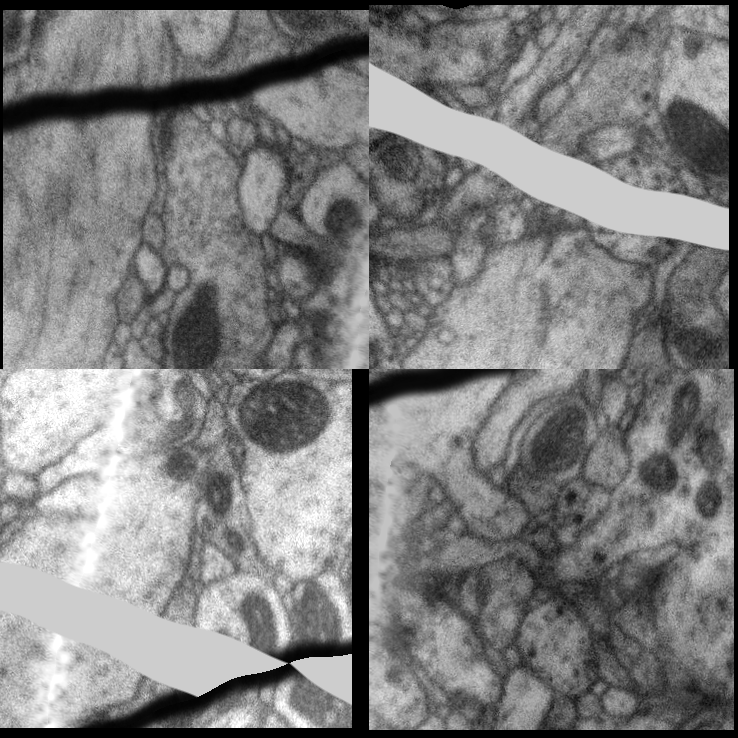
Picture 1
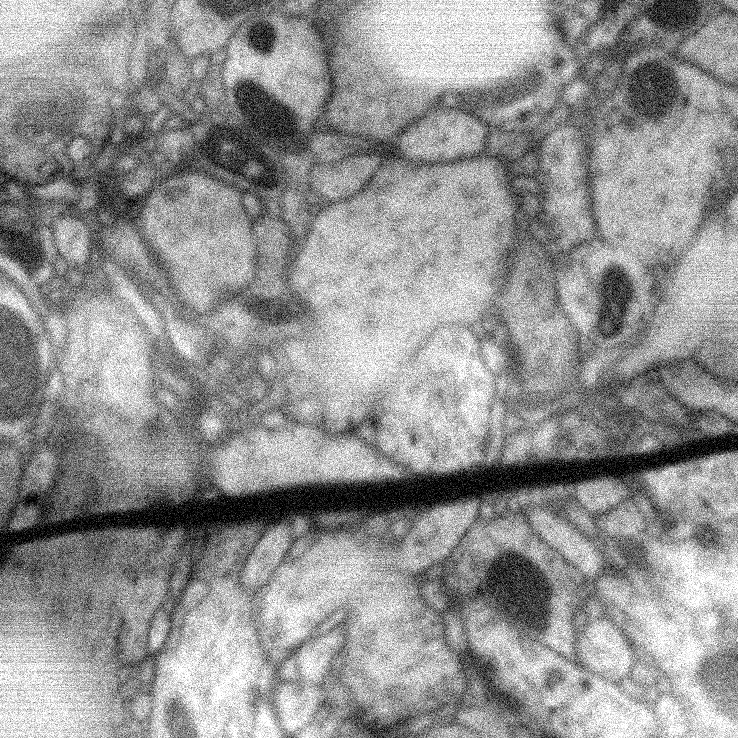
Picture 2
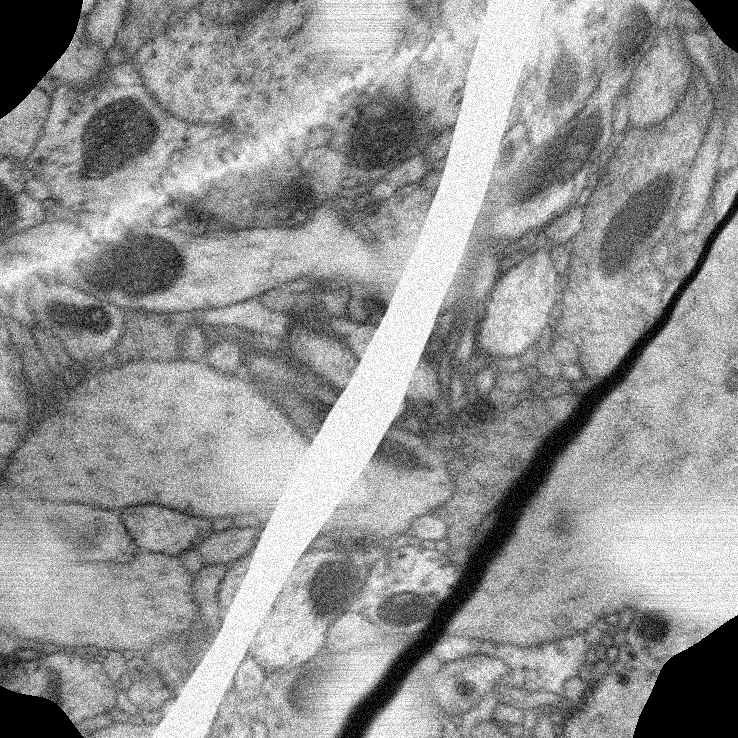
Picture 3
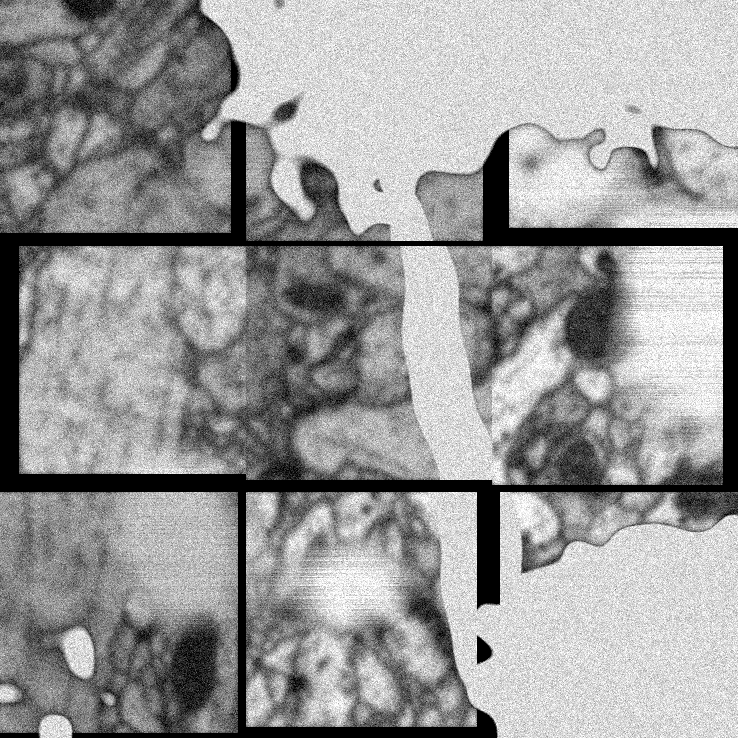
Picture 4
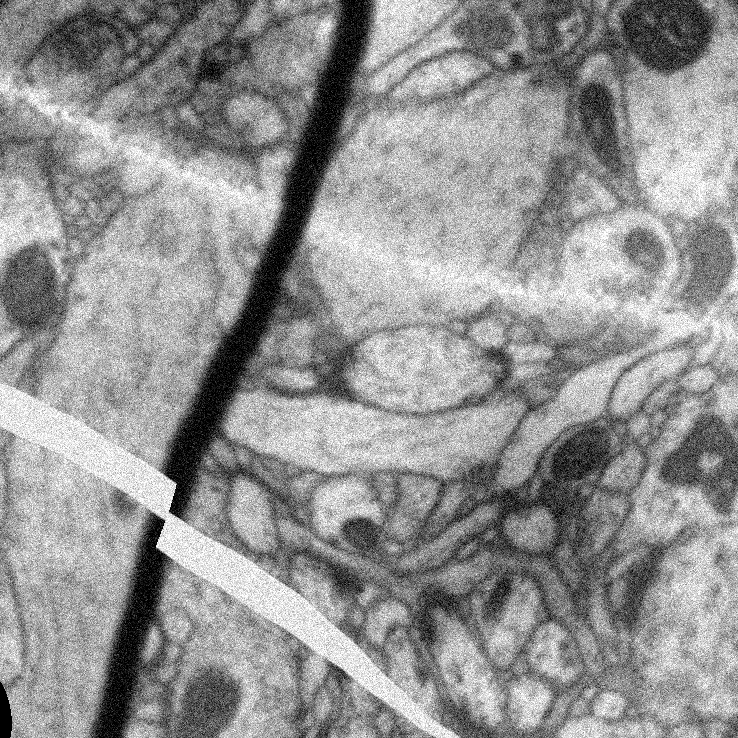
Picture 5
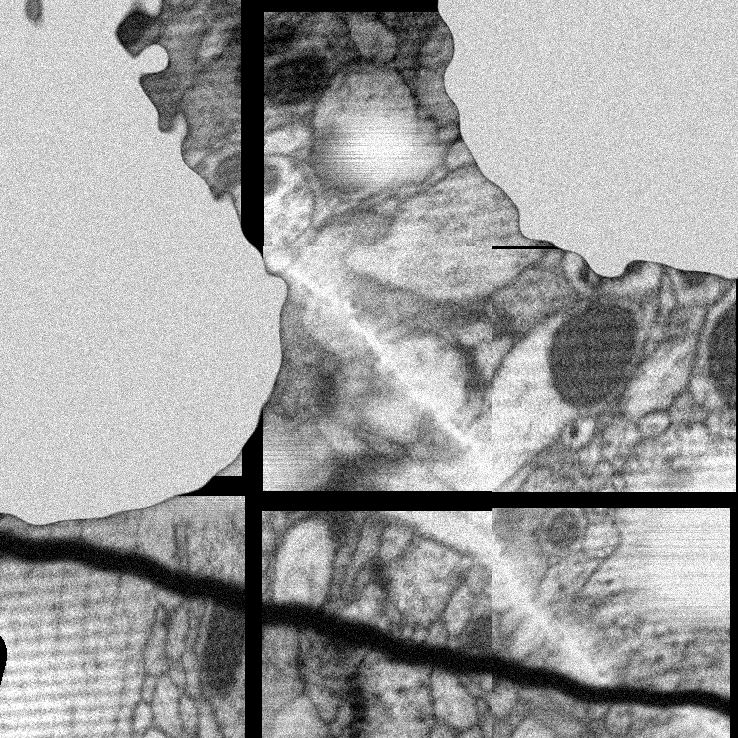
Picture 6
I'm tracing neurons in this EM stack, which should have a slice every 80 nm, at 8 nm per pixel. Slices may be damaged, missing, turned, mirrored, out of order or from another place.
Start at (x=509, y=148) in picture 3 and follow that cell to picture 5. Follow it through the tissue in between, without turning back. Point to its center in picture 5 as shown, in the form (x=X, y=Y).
(x=379, y=618)

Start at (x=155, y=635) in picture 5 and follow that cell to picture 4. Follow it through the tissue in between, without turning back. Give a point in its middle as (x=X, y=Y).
(x=139, y=607)

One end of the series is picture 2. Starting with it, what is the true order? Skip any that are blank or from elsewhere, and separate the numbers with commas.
2, 5, 1, 4, 6, 3

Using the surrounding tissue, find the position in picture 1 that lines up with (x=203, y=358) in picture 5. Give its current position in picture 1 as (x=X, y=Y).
(x=149, y=62)

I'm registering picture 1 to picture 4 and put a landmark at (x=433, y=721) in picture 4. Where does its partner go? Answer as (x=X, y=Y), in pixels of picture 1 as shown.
(x=458, y=721)

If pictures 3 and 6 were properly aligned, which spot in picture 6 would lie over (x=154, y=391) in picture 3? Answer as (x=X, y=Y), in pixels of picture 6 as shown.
(x=511, y=239)

